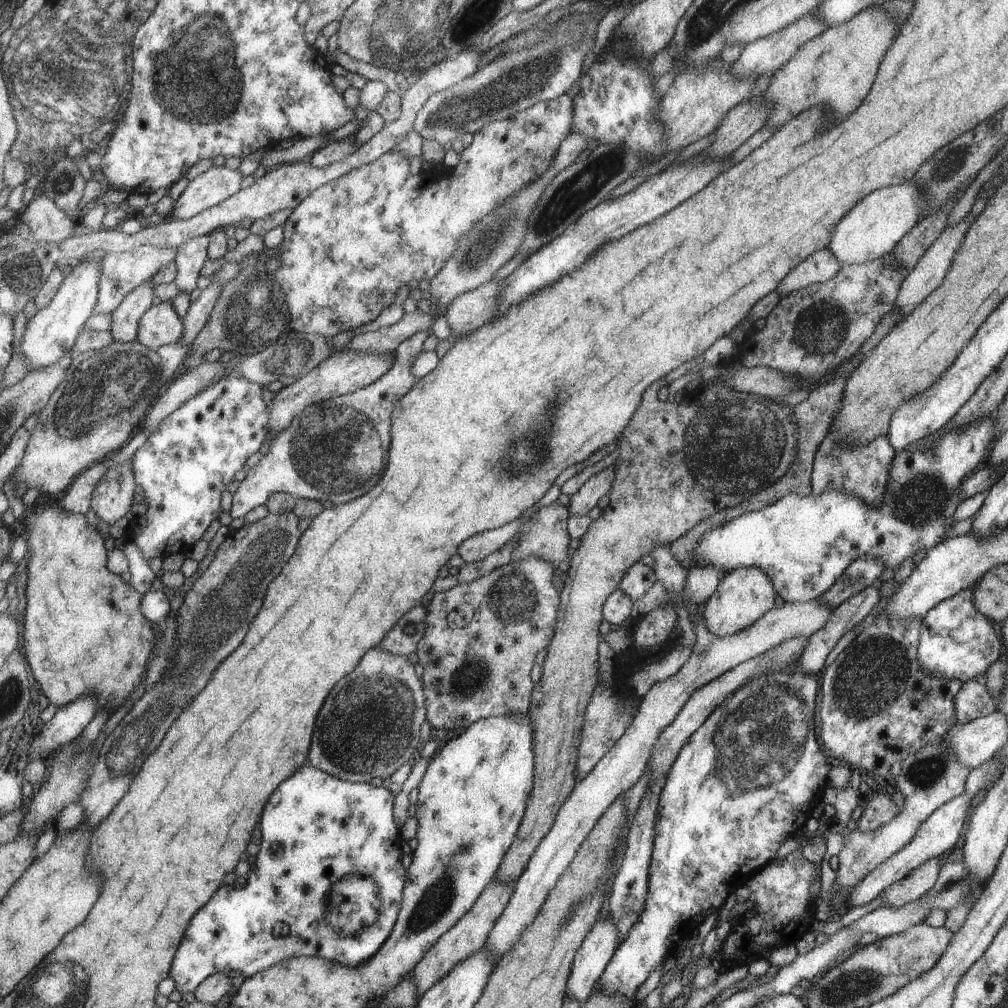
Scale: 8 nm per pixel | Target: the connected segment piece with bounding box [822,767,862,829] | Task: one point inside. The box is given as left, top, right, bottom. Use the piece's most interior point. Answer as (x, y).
(844, 800)

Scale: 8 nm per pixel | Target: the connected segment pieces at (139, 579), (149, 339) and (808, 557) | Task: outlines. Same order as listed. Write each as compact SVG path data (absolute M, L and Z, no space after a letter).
M128 536L116 539L115 546L120 549L128 559L130 572L129 584L141 595L145 595L152 590L152 584L154 584L156 574L152 572L147 560L142 556L142 553L134 544L127 540Z
M164 301L157 306L152 305L140 317L137 332L139 343L155 351L161 346L177 343L184 329L182 319L171 302Z
M992 414L966 428L939 435L928 447L913 449L910 453L897 452L890 470L891 480L879 507L870 507L855 494L842 491L826 491L807 497L786 495L762 510L744 513L726 525L708 531L695 549L695 560L701 567L715 566L729 572L738 567L758 567L771 576L777 594L785 602L799 603L824 596L848 566L861 556L881 558L885 568L899 568L917 550L928 550L944 540L949 527L955 524L951 522L951 516L959 503L959 484L984 460L986 450L990 451L994 440L995 416Z

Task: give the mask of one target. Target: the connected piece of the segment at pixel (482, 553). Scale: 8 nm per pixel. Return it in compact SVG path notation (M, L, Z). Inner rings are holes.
M521 516L503 527L490 529L482 534L473 536L460 547L460 556L466 563L477 563L484 560L512 540L520 528L520 523Z

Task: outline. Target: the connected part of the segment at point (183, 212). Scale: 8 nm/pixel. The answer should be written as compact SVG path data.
M211 167L190 181L173 202L170 219L188 220L207 208L214 207L240 190L243 174L227 167Z

